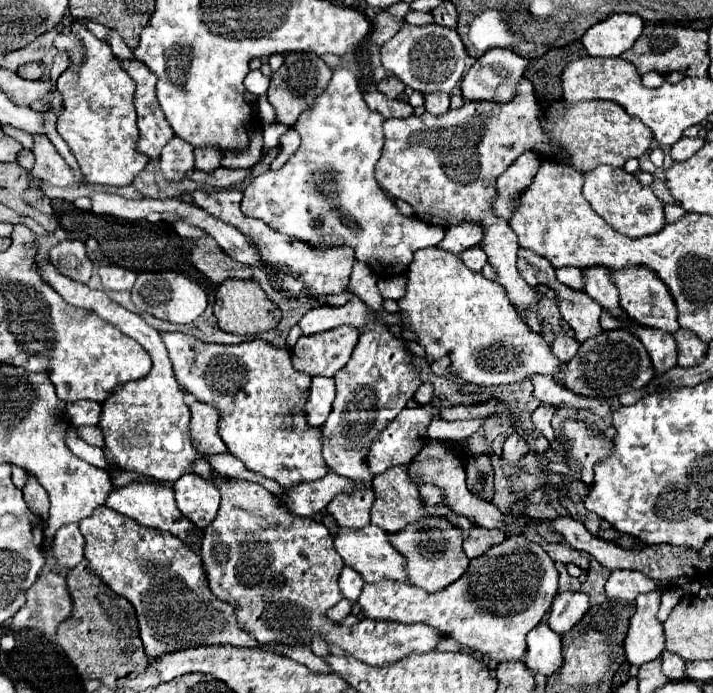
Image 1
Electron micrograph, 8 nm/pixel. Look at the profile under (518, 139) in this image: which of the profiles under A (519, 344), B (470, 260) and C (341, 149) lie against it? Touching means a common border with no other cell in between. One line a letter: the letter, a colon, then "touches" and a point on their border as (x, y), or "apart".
A: touches (515, 308)
B: touches (485, 254)
C: touches (378, 160)

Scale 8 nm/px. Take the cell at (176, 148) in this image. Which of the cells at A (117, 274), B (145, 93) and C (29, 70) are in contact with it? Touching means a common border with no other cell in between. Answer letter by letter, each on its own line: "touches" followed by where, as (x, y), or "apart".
A: apart
B: touches (165, 145)
C: apart

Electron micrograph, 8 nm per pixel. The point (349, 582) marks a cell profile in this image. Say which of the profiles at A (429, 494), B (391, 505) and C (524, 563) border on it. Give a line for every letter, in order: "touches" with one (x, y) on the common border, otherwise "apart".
A: apart
B: apart
C: touches (361, 591)

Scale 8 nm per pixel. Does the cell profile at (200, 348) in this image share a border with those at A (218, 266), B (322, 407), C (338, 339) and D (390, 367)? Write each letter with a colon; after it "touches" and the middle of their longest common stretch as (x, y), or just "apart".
A: apart
B: touches (304, 406)
C: touches (295, 368)
D: touches (321, 450)

